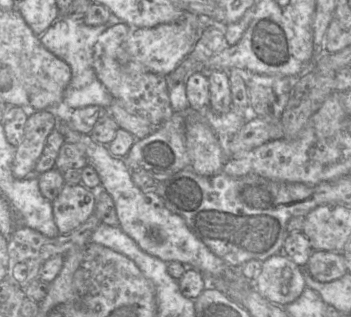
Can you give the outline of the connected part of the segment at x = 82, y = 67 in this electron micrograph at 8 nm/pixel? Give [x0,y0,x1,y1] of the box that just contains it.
[39,16,123,110]

